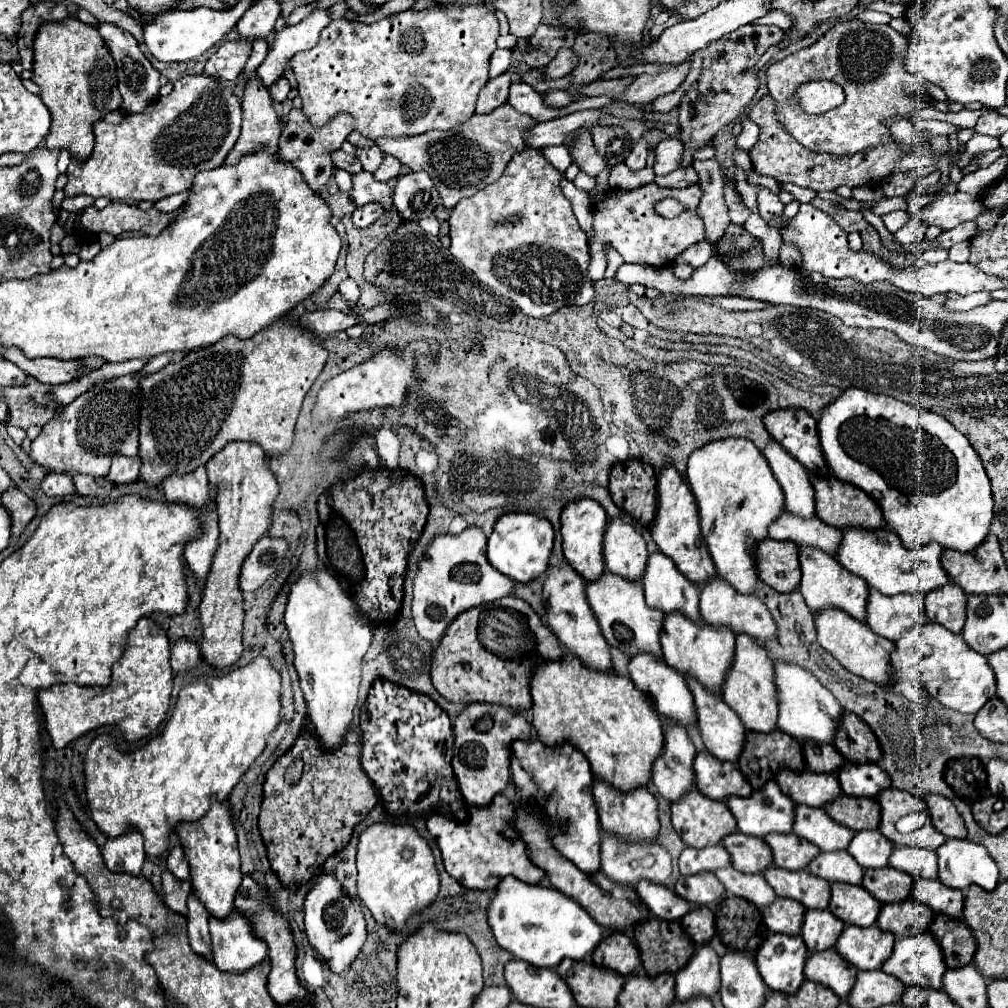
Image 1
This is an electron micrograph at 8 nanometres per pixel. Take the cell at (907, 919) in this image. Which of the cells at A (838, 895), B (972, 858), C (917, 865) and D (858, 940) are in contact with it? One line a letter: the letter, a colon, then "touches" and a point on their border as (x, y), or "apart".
A: touches (878, 913)
B: apart
C: apart
D: touches (885, 930)

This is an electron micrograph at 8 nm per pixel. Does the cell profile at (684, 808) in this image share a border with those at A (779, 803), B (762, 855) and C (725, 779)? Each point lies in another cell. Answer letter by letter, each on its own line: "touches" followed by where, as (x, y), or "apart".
A: touches (732, 814)
B: touches (728, 834)
C: touches (708, 797)

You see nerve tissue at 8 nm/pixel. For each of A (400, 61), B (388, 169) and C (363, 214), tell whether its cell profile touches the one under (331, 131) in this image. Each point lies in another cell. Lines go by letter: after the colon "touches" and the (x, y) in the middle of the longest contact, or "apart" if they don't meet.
A: touches (329, 120)
B: apart
C: apart

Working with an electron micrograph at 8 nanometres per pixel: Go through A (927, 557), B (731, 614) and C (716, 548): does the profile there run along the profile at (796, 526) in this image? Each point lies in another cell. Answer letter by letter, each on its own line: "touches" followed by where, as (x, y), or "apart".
A: touches (840, 543)
B: apart
C: touches (773, 522)

